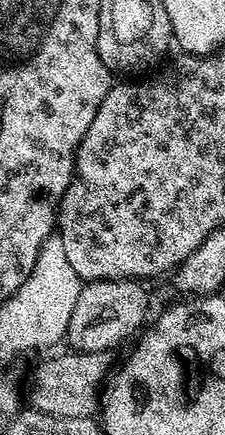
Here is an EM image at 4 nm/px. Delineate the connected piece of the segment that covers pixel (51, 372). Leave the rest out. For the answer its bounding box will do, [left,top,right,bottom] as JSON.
[28,350,112,418]

